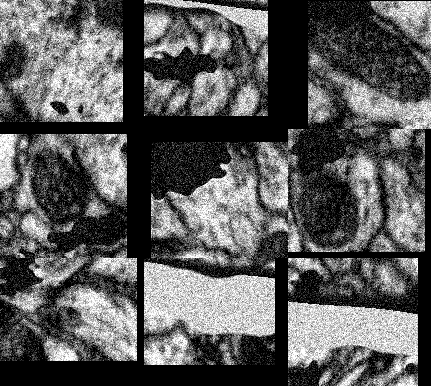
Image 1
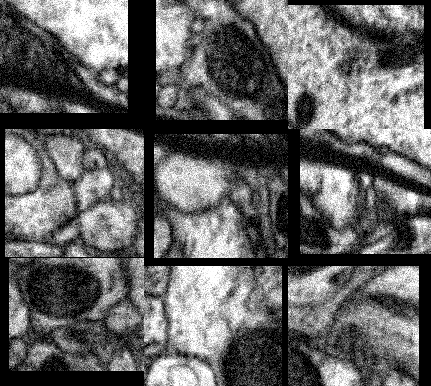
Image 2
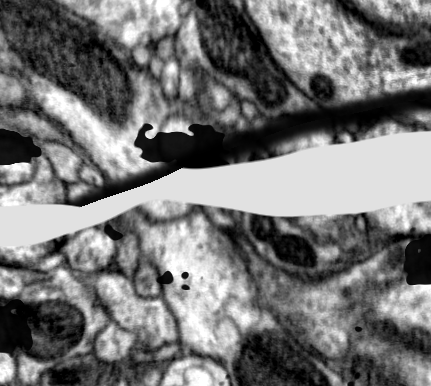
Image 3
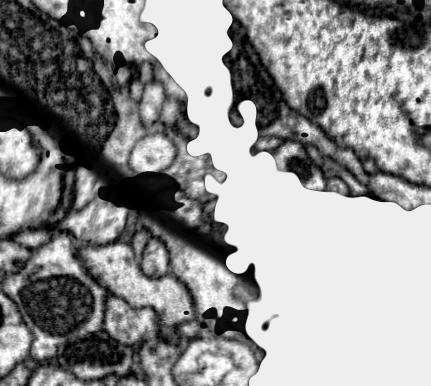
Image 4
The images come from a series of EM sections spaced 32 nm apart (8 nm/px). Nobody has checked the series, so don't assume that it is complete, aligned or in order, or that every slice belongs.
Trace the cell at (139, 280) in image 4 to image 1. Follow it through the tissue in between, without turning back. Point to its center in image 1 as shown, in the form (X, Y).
(412, 224)

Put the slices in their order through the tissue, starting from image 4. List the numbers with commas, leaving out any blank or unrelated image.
4, 3, 2, 1

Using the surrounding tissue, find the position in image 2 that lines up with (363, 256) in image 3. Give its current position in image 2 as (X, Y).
(374, 238)

